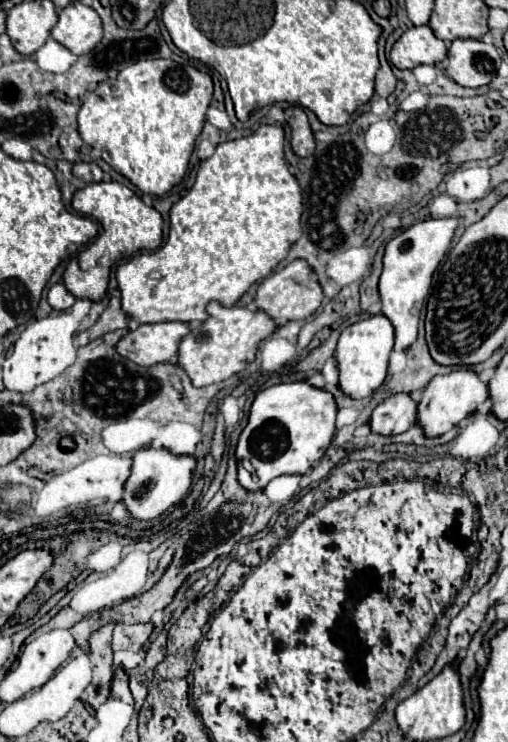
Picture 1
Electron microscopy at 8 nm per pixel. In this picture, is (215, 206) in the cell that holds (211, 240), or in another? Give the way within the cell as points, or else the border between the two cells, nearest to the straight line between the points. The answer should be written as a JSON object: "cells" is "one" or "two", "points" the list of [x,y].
{"cells":"one","points":[[215,236],[210,226]]}

